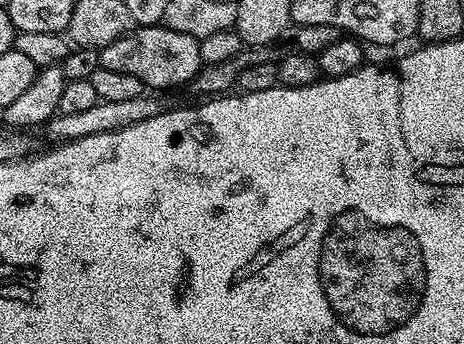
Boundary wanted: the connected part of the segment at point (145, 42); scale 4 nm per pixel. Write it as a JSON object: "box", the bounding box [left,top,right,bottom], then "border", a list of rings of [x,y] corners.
{"box":[98,24,204,92],"border":[[[159,24],[131,29],[130,33],[120,36],[120,40],[112,40],[112,44],[101,47],[98,50],[98,65],[108,68],[108,72],[136,76],[143,87],[162,92],[160,90],[174,90],[177,86],[189,87],[204,63],[200,56],[199,39]]]}

